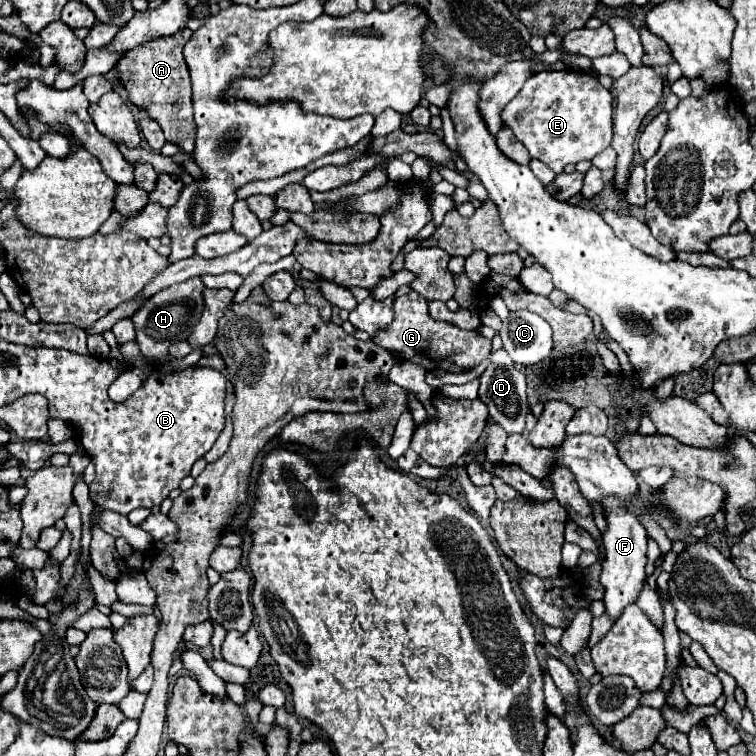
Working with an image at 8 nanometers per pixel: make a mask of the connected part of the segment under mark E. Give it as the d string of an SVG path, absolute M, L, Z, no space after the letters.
M540 71L504 107L502 121L532 157L562 173L568 163L592 161L612 141L612 95L600 81L582 71Z

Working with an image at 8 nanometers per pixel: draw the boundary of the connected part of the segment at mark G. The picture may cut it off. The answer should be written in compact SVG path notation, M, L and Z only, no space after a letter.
M410 291L396 297L394 301L394 321L375 334L371 340L382 349L398 355L402 361L424 367L426 371L448 371L448 373L468 373L480 361L490 357L492 341L486 339L480 331L466 331L448 321L436 321L428 313L428 301Z

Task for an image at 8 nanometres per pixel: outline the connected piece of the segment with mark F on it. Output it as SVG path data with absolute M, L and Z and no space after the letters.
M606 499L604 509L606 509L608 531L602 535L602 545L604 545L602 575L600 575L600 585L604 587L604 599L602 601L606 605L604 613L610 619L618 619L628 605L636 603L636 599L644 587L648 535L646 535L646 529L642 527L642 523L626 513L626 509L622 507L622 501Z

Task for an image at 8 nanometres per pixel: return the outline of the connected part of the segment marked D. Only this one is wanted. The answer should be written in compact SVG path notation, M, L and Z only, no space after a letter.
M500 347L492 353L490 365L480 375L480 389L478 399L488 407L488 413L492 421L502 425L506 433L522 433L524 431L524 419L526 419L526 377L524 373L514 365L510 355Z

